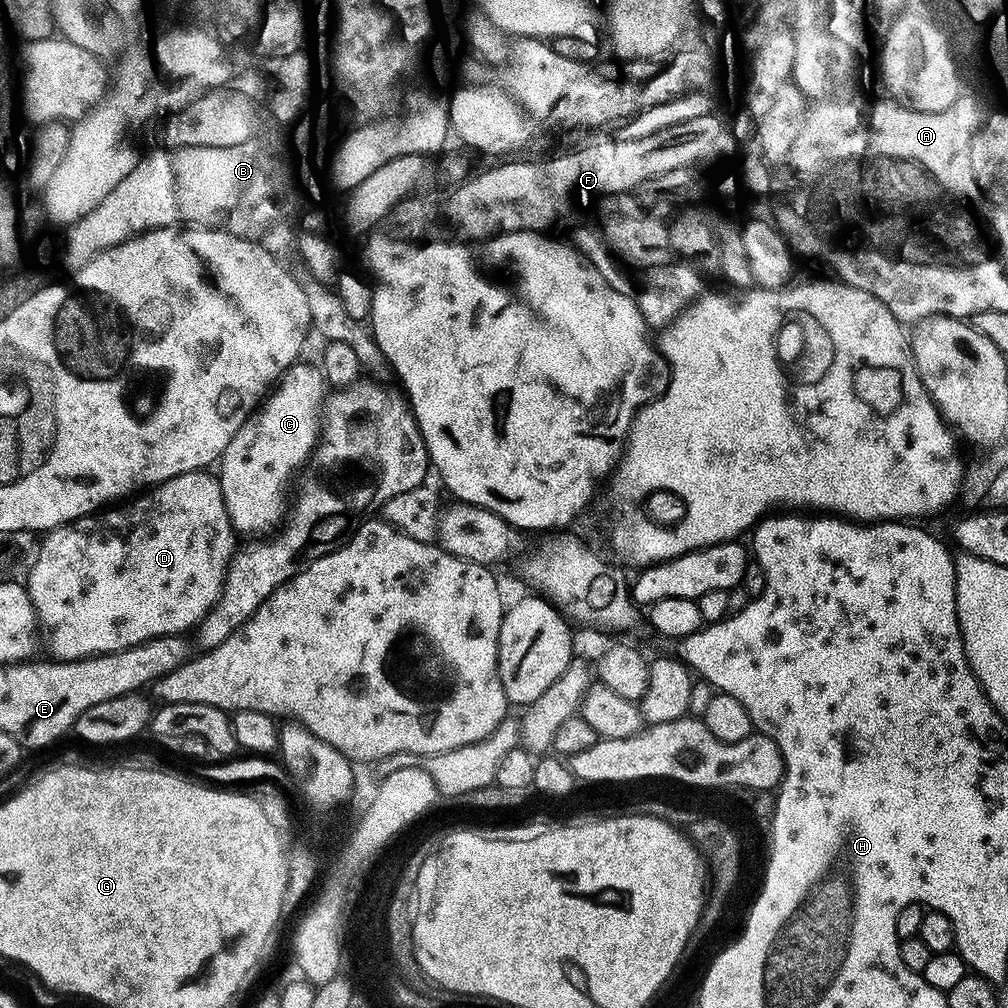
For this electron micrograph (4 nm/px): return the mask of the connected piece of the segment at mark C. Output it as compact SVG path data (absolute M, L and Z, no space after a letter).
M304 363L293 364L280 377L274 391L259 405L255 415L241 426L238 434L234 434L230 446L226 446L224 455L218 461L218 469L220 468L218 479L228 517L233 529L237 533L245 532L248 538L260 538L271 533L285 519L286 505L290 500L288 483L291 482L292 475L294 475L294 480L297 473L307 465L312 455L312 449L318 443L322 409L326 399L324 373L315 363Z

